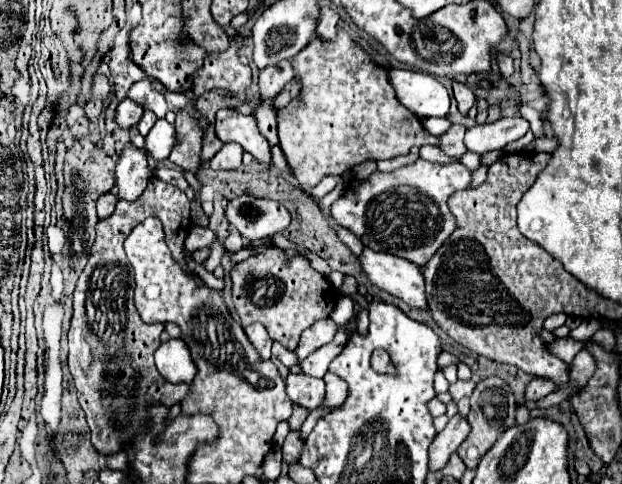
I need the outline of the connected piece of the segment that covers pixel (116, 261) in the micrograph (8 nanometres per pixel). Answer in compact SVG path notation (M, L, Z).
M150 178L136 202L118 202L114 214L96 224L96 240L74 290L74 316L68 332L68 366L76 384L78 402L92 432L92 444L100 454L114 454L122 448L122 442L132 440L146 424L146 402L158 400L172 406L190 390L184 382L172 384L160 376L154 364L154 352L160 346L164 324L144 324L134 306L134 278L122 244L132 228L148 216L156 216L162 222L172 256L188 268L182 250L190 232L190 200L176 186L162 182L160 178Z

